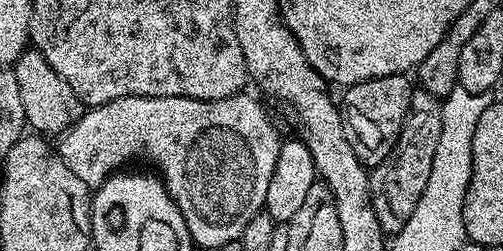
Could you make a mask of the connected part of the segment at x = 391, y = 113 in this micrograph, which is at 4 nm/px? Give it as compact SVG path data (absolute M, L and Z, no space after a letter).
M405 74L371 78L367 82L348 85L344 89L345 97L339 100L347 142L351 142L351 150L355 150L359 162L370 170L386 160L403 135L409 119L409 103L415 91L409 80Z

